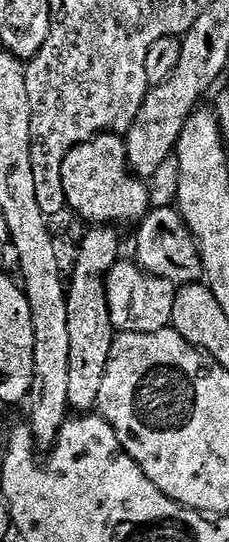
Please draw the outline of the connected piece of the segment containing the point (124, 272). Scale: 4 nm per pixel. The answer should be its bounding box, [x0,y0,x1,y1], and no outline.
[107,260,177,334]

